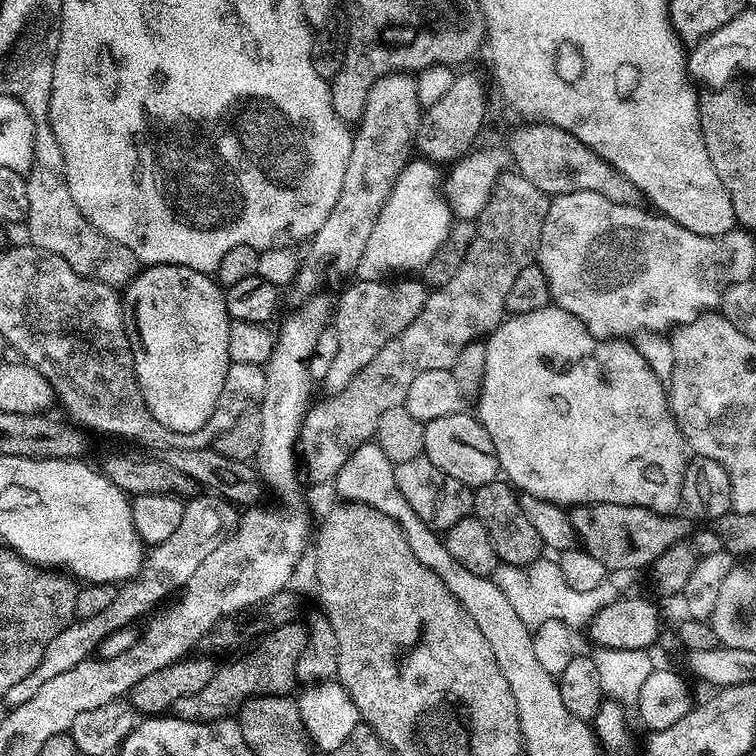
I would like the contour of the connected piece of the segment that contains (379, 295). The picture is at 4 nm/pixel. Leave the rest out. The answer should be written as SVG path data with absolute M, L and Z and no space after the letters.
M396 278L391 282L387 279L352 282L352 285L341 294L340 301L334 304L334 327L338 334L338 358L334 358L334 363L330 366L330 374L326 381L327 387L330 386L329 389L332 392L340 392L345 388L353 377L366 367L370 358L374 358L374 354L378 354L378 350L382 346L386 346L386 342L390 342L399 332L406 330L406 326L410 326L410 322L414 322L414 318L418 318L422 306L428 300L428 294L429 289L416 278Z

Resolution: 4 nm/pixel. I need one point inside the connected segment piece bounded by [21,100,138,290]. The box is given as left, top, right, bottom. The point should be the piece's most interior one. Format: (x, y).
(55, 225)

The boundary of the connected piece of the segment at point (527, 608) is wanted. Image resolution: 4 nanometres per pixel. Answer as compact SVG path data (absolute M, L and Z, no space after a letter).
M541 558L527 566L500 564L494 573L496 585L500 587L502 594L506 594L506 599L510 602L510 606L514 606L514 611L518 613L518 618L522 618L522 622L527 628L535 630L538 625L547 620L564 620L573 630L580 630L591 621L592 617L598 614L598 610L602 610L602 606L610 606L610 602L617 599L618 591L616 592L616 588L611 582L602 583L597 589L585 592L568 588L562 574L559 572L557 561L552 558L548 559L551 560Z

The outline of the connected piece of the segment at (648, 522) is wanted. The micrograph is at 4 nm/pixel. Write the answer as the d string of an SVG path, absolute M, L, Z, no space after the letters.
M610 502L578 504L571 509L570 515L577 541L582 548L613 573L651 569L652 563L662 558L670 546L687 541L690 535L689 521L683 515L651 512L649 508L638 506Z

